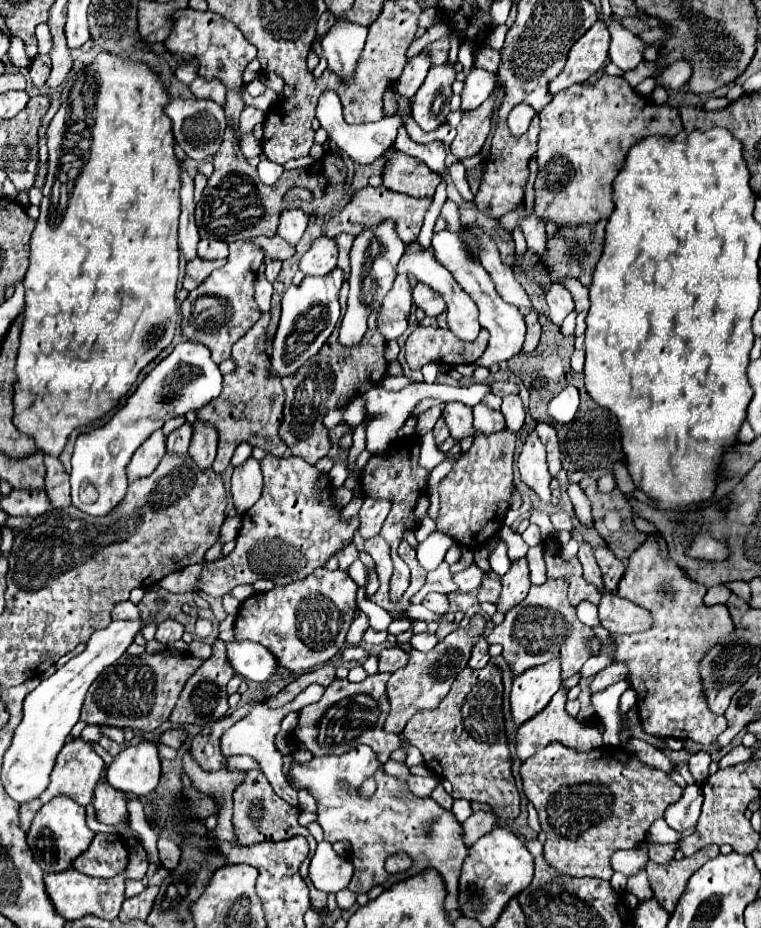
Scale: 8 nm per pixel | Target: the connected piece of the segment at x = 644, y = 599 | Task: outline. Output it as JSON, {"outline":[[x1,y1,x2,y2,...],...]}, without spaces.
{"outline":[[648,533,648,539,646,539,646,541,644,541,644,543,642,543,642,545,630,555,630,559,628,559,628,567,626,567,626,573,622,575,622,583,618,583,618,591,616,591,616,595,626,597,626,599,634,601,636,605,646,607,646,609,652,613,652,617,654,617,654,627,648,629,648,631,632,633,632,635,612,634,612,638,616,645,618,645,618,649,616,649,616,661,626,661,626,665,628,665,630,687,634,687,636,693,638,693,638,715,640,715,640,719,642,719,642,727,644,727,644,731,650,733,650,735,676,737,676,739,688,739,688,737,690,737,694,743,710,745,710,743,716,741,716,737,726,729,726,717,722,717,722,715,714,715,714,713,710,711,710,707,708,707,708,703,706,703,706,695,702,693,702,677,698,677,698,663,700,663,702,655,704,655,706,651,710,651,710,647,714,647,714,643,718,643,718,639,722,639,722,637,730,635,730,631,734,631,734,621,732,621,732,615,730,615,728,607,726,607,726,605,712,605,712,607,708,607,708,605,704,603,706,587,700,585,698,581,690,579,690,577,684,573,684,569,680,569,680,567,676,565,676,561,674,561,672,557,662,557,660,543,658,543,658,535,654,535,654,533]]}

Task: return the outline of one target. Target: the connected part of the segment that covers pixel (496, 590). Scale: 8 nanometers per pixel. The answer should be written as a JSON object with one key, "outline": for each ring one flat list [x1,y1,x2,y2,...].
{"outline":[[484,577,484,579,482,579,482,585,480,585,480,589,478,589,478,601,480,601,480,603,484,603,484,601,498,603,500,591,502,591,500,579,488,579,488,577]]}

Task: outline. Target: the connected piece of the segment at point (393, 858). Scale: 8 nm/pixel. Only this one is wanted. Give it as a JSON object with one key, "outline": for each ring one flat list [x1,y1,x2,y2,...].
{"outline":[[404,852,390,855,390,857,386,859,386,869,388,869,388,873,404,872,409,869,411,865,412,858]]}

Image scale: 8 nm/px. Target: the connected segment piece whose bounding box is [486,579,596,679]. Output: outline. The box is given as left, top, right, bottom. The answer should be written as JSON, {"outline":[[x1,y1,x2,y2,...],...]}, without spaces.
{"outline":[[556,579,556,581,546,581,540,587,532,585,528,597,506,613,504,623,498,625,494,631,490,631,486,641,500,643,504,647,502,655,514,675,520,675,522,671,530,667,536,667,550,659,560,657,562,677,568,679,574,673,578,673,580,667,590,659,590,653,586,651,586,647,588,647,588,641,592,641,594,637,596,637,594,629,578,621,576,607,570,605,568,601,568,583,562,579]]}

